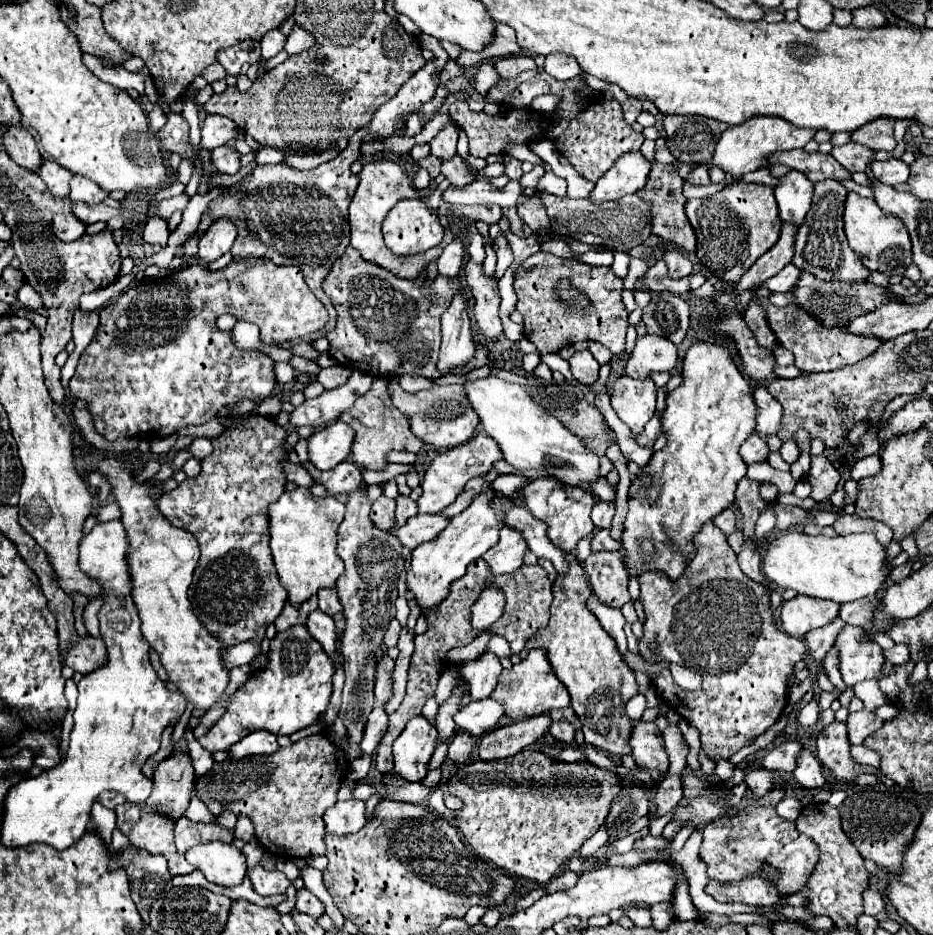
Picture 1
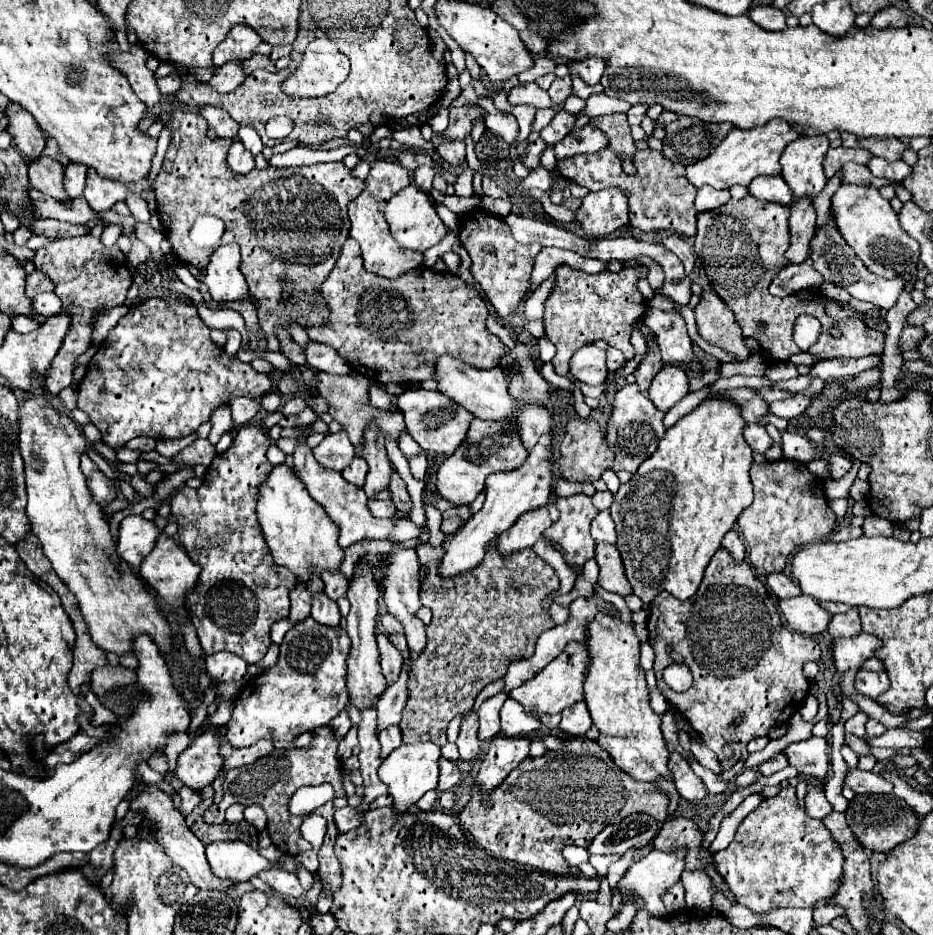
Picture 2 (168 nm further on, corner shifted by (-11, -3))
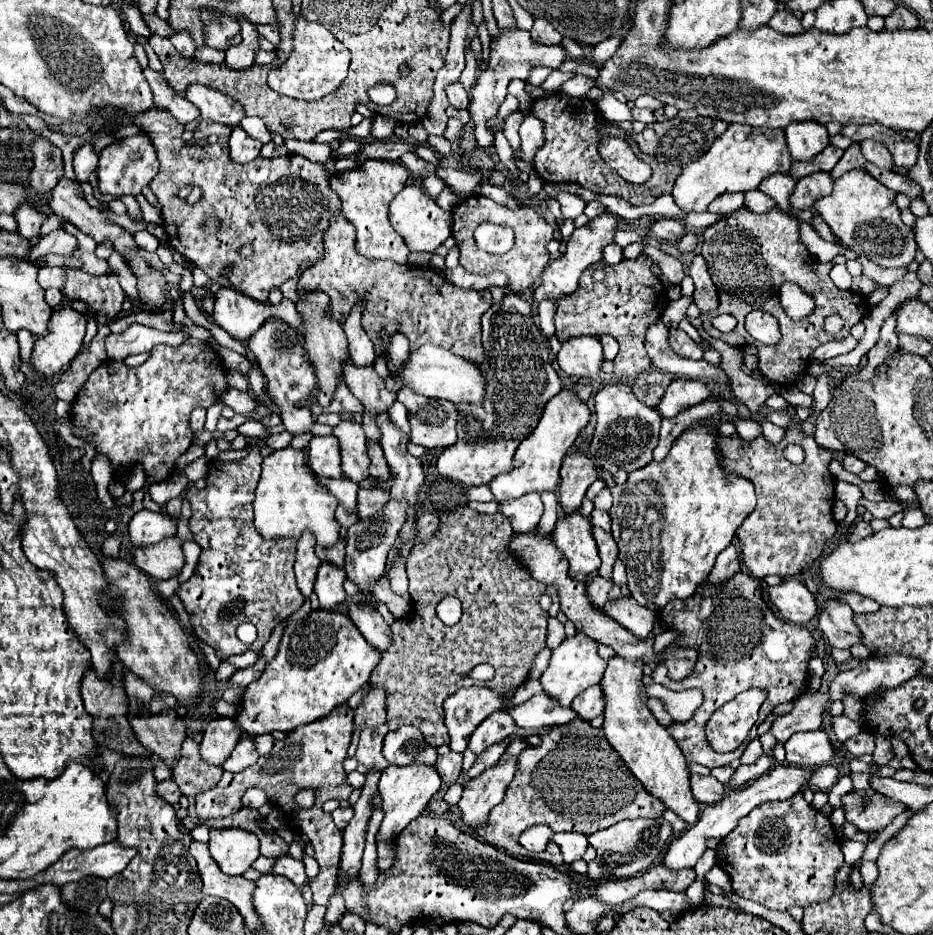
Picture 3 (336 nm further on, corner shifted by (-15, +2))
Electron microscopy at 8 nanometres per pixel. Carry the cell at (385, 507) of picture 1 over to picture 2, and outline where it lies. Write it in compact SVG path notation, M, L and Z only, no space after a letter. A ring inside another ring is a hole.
M370 500L368 510L374 518L390 518L396 512L396 506L392 500Z

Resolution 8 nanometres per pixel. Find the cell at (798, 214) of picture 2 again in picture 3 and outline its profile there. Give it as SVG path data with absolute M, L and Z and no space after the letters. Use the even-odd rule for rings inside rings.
M812 173L808 177L802 177L790 195L790 203L794 209L800 211L812 211L814 203L822 197L832 193L832 179L830 173Z

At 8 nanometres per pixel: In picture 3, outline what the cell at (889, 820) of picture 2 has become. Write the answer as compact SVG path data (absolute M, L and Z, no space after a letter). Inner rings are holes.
M874 789L850 791L842 797L842 805L846 809L846 821L856 825L862 833L880 833L894 821L894 817L906 811L904 803L892 801Z

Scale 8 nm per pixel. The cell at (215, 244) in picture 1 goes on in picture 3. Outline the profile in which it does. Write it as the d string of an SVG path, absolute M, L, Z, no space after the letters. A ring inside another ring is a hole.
M222 287L216 291L214 305L214 321L226 329L234 339L248 339L254 331L258 331L266 319L270 319L268 305L246 299L246 295Z

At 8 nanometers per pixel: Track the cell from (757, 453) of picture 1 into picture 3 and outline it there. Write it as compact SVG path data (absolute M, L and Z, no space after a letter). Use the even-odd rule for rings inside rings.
M738 419L738 421L736 421L736 431L738 431L738 435L740 435L744 441L752 441L752 439L760 437L762 427L760 427L760 423L756 423L754 419Z

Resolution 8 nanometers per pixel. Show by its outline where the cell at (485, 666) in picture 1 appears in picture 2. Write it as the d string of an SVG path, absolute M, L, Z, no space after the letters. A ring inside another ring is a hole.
M496 694L492 698L488 698L480 710L480 730L478 730L478 738L480 740L492 740L496 734L500 734L500 708L504 704L506 696L504 694Z

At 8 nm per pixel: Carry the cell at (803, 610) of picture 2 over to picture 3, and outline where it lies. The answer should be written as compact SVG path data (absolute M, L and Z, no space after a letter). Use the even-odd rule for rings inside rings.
M784 579L778 587L768 587L770 601L780 609L782 619L794 625L808 625L818 615L818 603L798 579Z

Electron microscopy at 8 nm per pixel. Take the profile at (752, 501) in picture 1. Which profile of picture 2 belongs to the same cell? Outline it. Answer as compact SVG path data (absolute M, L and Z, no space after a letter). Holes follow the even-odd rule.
M776 460L766 464L752 464L750 478L754 484L754 504L744 510L736 522L736 530L746 540L748 562L758 576L782 572L788 558L808 542L820 542L832 534L836 514L830 510L824 496L824 482L810 474L804 462Z

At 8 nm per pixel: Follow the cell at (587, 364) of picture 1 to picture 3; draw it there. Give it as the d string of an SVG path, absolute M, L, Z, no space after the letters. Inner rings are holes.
M574 337L568 343L562 343L562 349L556 357L562 371L582 379L596 379L602 371L604 353L598 337Z

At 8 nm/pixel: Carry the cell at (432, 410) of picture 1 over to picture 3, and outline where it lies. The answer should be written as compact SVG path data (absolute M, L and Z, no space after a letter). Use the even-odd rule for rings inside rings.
M408 387L398 391L398 401L408 409L412 443L430 451L446 449L456 443L458 409L454 403L418 395Z

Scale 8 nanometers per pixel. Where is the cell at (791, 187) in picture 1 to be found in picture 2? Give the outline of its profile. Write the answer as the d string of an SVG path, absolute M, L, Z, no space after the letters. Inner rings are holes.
M800 136L798 140L790 142L780 158L782 164L782 178L798 196L816 196L824 184L826 176L822 170L822 158L830 142L826 136Z

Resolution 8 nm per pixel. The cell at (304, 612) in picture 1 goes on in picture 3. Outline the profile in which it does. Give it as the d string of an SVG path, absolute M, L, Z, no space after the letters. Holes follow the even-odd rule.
M304 533L304 537L300 537L300 541L298 541L296 563L294 563L296 583L298 583L298 589L304 595L304 599L308 599L312 595L314 583L316 583L316 571L320 567L320 559L316 557L314 547L316 547L316 539L312 537L312 533Z

